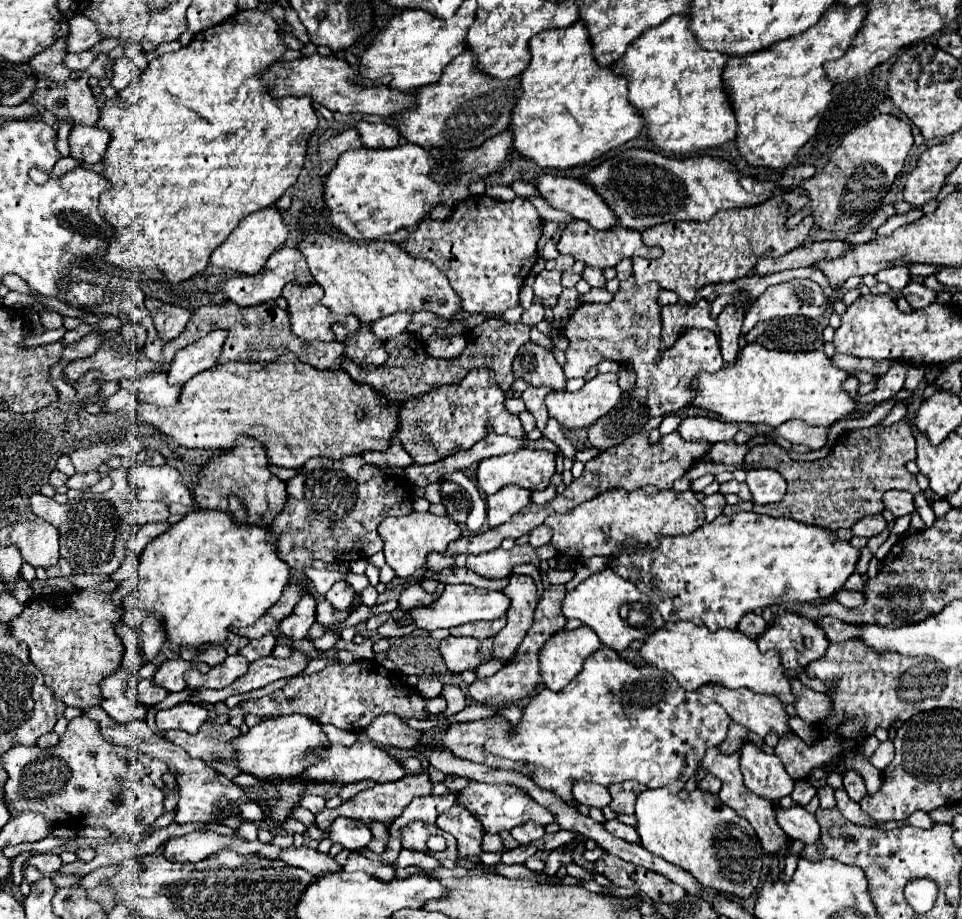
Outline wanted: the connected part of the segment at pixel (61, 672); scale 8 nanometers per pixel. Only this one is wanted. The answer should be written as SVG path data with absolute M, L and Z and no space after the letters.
M77 590L59 598L37 598L25 604L23 612L9 622L9 634L29 646L29 658L45 676L47 688L53 688L53 694L65 704L75 708L91 708L101 702L99 682L111 676L123 660L123 642L117 638L113 624L121 618L123 610L113 606L109 594L97 594L89 590Z

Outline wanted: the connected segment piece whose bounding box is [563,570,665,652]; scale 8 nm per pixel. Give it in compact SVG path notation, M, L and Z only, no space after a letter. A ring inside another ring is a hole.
M603 570L589 576L573 592L567 592L563 600L565 618L581 620L585 626L595 630L603 646L613 648L617 652L623 652L633 640L641 640L647 634L651 634L649 630L653 630L653 612L655 612L655 630L659 630L665 624L665 620L657 614L655 604L651 606L649 596L643 596L643 592L635 588L635 584L623 580L611 570Z

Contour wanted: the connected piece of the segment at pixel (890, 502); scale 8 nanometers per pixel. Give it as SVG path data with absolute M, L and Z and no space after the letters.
M889 490L883 496L885 508L889 508L893 512L893 516L905 516L911 514L915 510L913 506L913 496L909 492L901 492L901 490Z

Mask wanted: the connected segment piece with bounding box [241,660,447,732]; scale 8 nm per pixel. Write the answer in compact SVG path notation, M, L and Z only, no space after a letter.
M353 662L353 664L331 664L325 666L321 672L315 674L299 674L289 678L289 682L259 698L259 700L249 700L241 704L247 714L257 714L257 716L279 716L279 714L303 714L313 720L319 720L321 724L333 724L339 730L349 730L349 732L359 732L359 728L367 728L377 714L397 714L401 718L417 718L423 720L427 714L441 714L447 708L447 702L443 696L437 698L423 698L419 692L415 692L413 686L407 688L397 688L393 682L393 676L387 668L383 668L377 662Z

